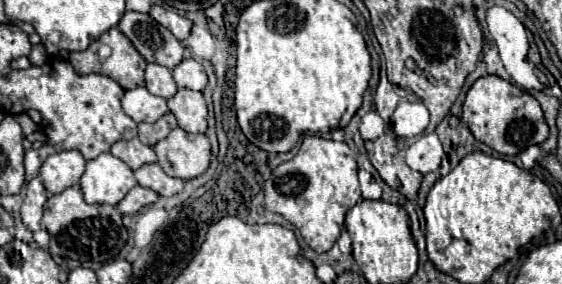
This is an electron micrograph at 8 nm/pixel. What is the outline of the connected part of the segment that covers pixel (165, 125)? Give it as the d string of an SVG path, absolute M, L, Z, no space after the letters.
M166 113L162 115L156 123L138 123L138 139L144 143L144 145L150 145L154 147L160 139L164 139L170 129L176 127L176 117L172 113Z

